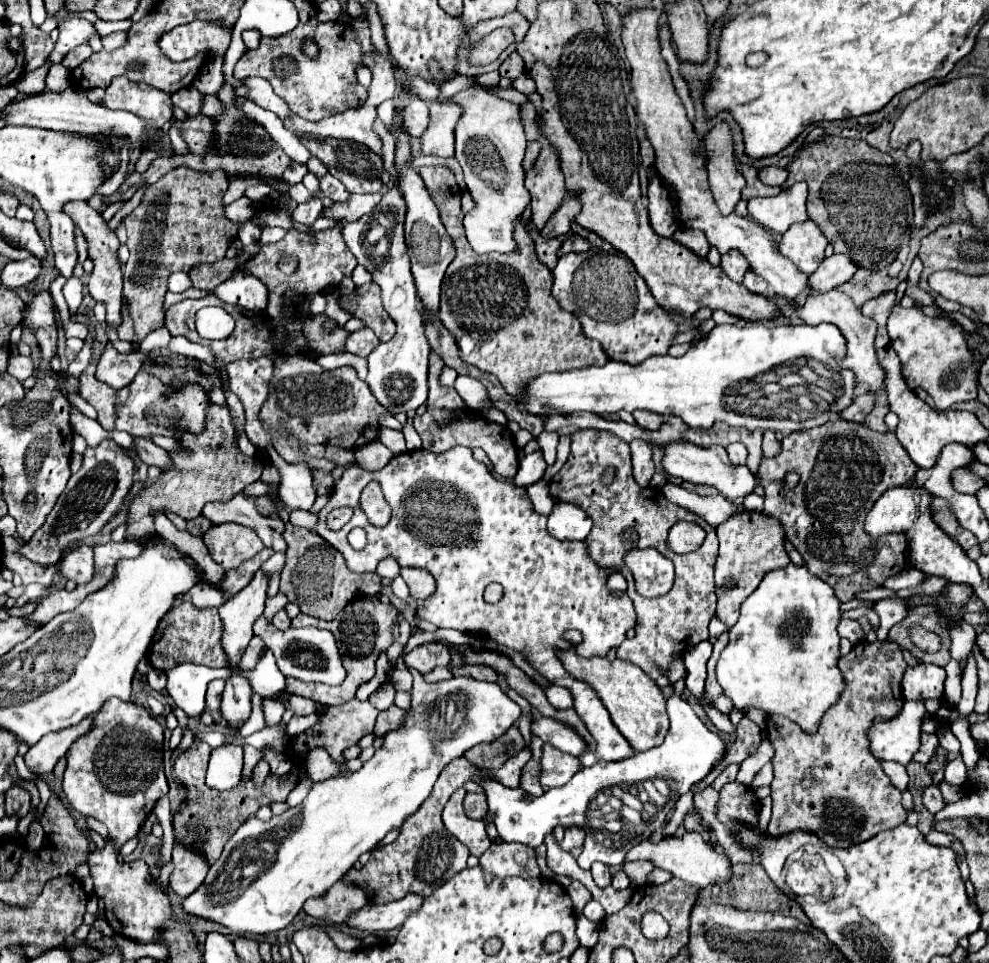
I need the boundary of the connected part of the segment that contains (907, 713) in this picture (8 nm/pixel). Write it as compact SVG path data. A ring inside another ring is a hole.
M904 701L902 711L894 719L874 725L868 733L874 757L908 765L920 749L922 723L926 721L926 715L928 711L922 701Z

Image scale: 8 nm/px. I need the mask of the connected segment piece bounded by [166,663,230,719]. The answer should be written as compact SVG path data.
M180 663L166 671L168 683L166 687L170 689L170 697L176 701L178 707L182 707L188 717L200 717L204 711L204 695L206 695L206 685L212 679L228 677L230 671L224 669L208 669L202 665L190 665L190 663Z

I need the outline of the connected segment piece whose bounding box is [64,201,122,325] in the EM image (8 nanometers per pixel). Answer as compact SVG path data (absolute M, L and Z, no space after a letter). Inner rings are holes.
M70 201L64 205L64 213L70 215L70 219L80 227L86 245L88 245L88 259L94 263L94 271L88 281L88 291L96 301L106 303L106 321L110 325L120 323L120 307L122 307L122 271L116 257L116 251L120 247L120 241L116 239L114 231L108 227L108 223L102 219L102 215L88 207L84 201Z

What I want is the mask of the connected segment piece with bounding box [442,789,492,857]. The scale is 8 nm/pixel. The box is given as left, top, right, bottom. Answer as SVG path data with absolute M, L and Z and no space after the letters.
M458 789L456 793L452 793L452 797L444 807L442 821L444 821L444 827L470 849L472 855L480 857L492 845L492 841L488 839L483 820L470 819L464 815L462 811L464 795L466 795L464 789Z

